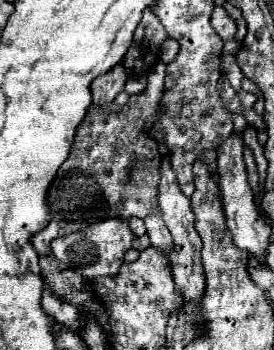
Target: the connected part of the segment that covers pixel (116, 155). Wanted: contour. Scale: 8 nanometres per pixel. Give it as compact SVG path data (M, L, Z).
M159 60L147 76L147 88L141 94L129 96L127 104L89 108L89 138L75 138L69 158L59 166L57 178L49 186L47 200L55 212L55 222L49 222L43 230L33 234L31 244L37 254L51 256L51 242L55 238L83 230L97 220L111 218L113 212L121 212L123 218L145 218L151 212L157 200L161 154L155 138L151 138L143 126L145 120L157 112L163 96L163 80L165 62Z

